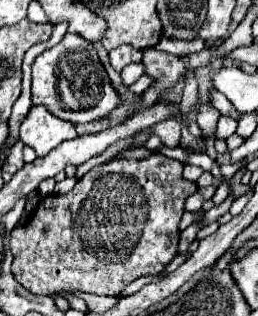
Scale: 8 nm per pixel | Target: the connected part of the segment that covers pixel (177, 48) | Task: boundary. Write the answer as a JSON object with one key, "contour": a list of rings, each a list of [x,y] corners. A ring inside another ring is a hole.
{"contour":[[[162,37],[160,41],[155,45],[155,49],[163,52],[170,52],[173,55],[188,55],[193,52],[202,50],[206,41],[202,41],[200,38],[196,38],[192,41],[172,40],[166,37]]]}

